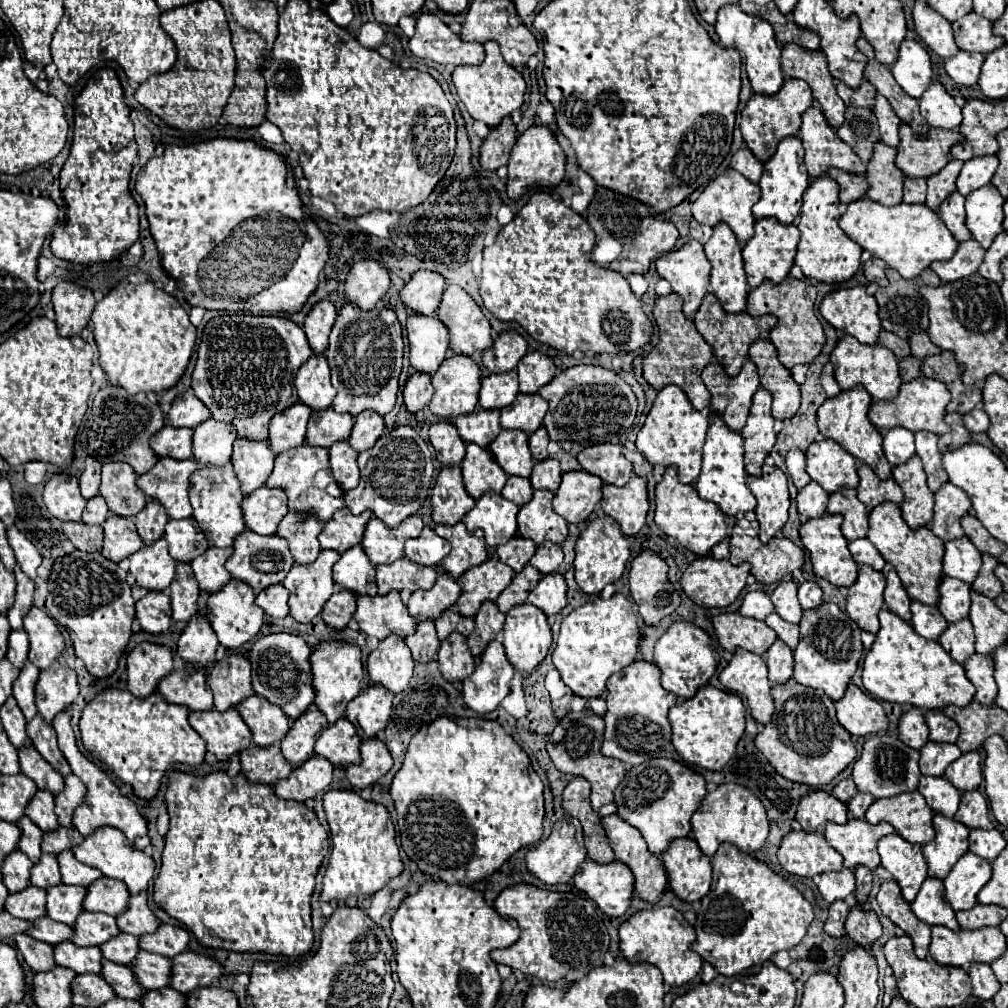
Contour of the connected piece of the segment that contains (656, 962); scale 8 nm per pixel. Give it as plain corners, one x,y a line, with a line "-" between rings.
675,908
641,910
633,914
629,920
625,920
619,928
621,956
631,964
647,962
647,964
657,966
663,974
663,980
669,986
683,986
699,974
703,958
689,948
693,942
695,942
693,926
687,924
683,914
677,912

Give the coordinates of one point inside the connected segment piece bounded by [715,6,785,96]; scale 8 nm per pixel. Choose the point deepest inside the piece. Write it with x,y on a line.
753,37

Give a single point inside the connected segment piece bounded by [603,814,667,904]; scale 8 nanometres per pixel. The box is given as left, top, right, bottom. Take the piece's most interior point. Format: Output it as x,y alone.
650,877

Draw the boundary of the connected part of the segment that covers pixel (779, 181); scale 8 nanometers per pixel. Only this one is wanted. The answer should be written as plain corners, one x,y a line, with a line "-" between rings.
789,136
777,146
777,152
763,164
763,176
759,182
761,200
753,206
753,216
757,220
777,218
781,224
793,224
793,220
801,212
803,192
807,190
807,186
809,186
809,174
807,174
805,164
803,164
801,140
795,136

